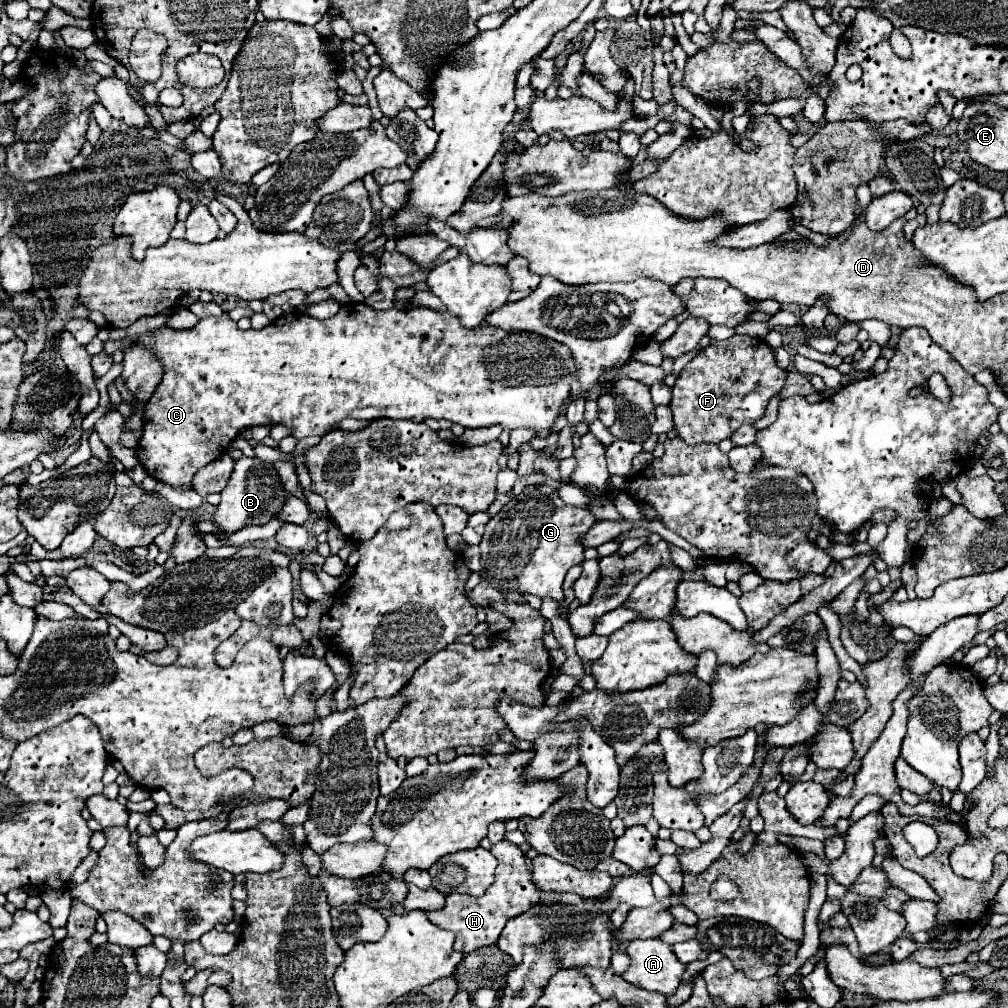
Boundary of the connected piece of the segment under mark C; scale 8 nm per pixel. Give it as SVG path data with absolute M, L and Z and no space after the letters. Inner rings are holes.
M346 303L340 307L340 311L330 317L330 319L314 319L306 313L300 311L292 311L286 315L280 315L276 321L272 321L268 327L254 331L240 331L236 327L234 321L228 319L228 315L220 315L220 317L206 317L200 319L198 325L194 329L188 331L174 331L170 327L160 327L156 331L148 331L136 339L122 339L122 341L108 341L104 345L106 353L114 353L116 349L126 349L132 343L144 343L164 365L164 377L162 383L158 385L158 389L152 395L152 403L146 403L144 407L144 429L142 429L142 437L138 441L136 447L136 455L140 465L146 469L146 473L162 483L168 485L190 485L192 477L196 475L196 471L208 463L212 463L216 457L220 457L232 443L232 439L250 427L256 425L286 425L292 431L292 437L302 439L302 437L310 437L310 435L324 435L332 429L332 425L340 423L346 417L352 419L362 419L362 421L374 421L374 419L410 419L416 423L422 423L426 419L446 419L452 423L458 423L462 427L486 427L486 425L494 425L498 423L504 429L518 429L518 427L530 427L538 431L538 437L548 437L550 435L550 427L552 423L558 419L558 411L564 403L564 399L570 393L570 383L574 379L574 359L570 357L570 349L548 339L548 337L540 337L536 333L528 333L528 331L504 331L504 329L496 329L492 325L478 325L474 329L464 329L460 325L460 319L454 313L440 313L440 311L432 311L428 307L420 307L414 303L394 303L388 311L378 311L372 309L366 303Z

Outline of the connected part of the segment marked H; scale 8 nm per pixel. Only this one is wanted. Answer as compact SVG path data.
M500 841L500 843L492 845L490 853L498 859L496 881L482 897L450 893L450 895L446 895L446 905L440 911L426 911L428 919L434 921L434 925L438 925L440 929L448 929L456 935L454 949L464 955L472 953L474 949L494 945L508 919L518 917L520 913L526 913L530 909L530 905L540 903L538 889L530 881L530 871L526 867L524 853L520 851L520 847L510 841Z

